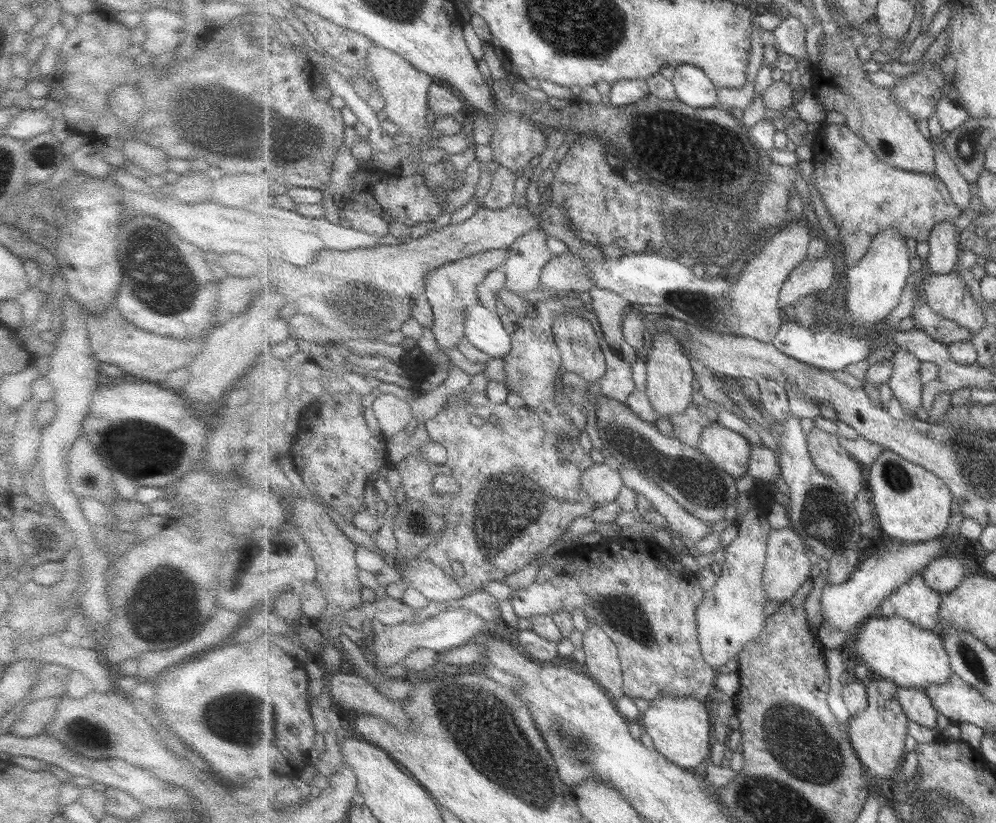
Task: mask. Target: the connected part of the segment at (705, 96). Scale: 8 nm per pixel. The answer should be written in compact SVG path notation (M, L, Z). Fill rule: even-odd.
M691 64L677 66L672 81L679 101L699 109L717 106L719 88L699 67Z

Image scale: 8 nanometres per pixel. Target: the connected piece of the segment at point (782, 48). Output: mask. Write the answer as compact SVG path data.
M787 16L773 32L777 42L776 50L793 58L807 60L807 29L799 18Z

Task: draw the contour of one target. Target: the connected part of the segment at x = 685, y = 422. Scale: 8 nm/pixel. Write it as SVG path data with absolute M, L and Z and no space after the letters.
M693 404L681 414L671 417L670 421L676 437L693 448L699 448L703 431L714 425L714 422L700 411L699 406Z

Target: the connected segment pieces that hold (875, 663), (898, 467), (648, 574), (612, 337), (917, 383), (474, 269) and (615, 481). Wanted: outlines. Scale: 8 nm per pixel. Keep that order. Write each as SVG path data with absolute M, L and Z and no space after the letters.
M878 613L870 616L853 637L856 657L865 663L872 673L897 684L900 688L926 689L951 682L954 672L950 654L943 638L936 631L917 626L900 616L886 617Z
M885 449L869 471L868 486L872 493L878 526L902 542L927 542L945 535L953 515L954 494L938 475L926 467L909 462Z
M616 537L609 546L597 550L552 556L540 566L537 580L531 586L513 591L510 602L517 617L530 619L537 615L553 616L564 610L580 610L587 620L600 626L618 646L623 667L623 686L629 698L657 700L662 696L697 698L701 702L712 698L716 689L717 670L703 658L698 639L696 610L702 604L706 590L701 588L695 571L694 558L683 555L678 563L655 540L627 540Z
M601 287L590 290L594 314L598 318L604 338L613 350L619 352L624 342L623 324L627 311L632 308L629 300L620 294Z
M901 349L895 350L892 358L893 374L887 384L895 398L899 399L908 414L917 414L923 407L924 385L920 377L922 361L913 353Z
M490 250L476 254L473 258L463 258L441 266L427 277L425 293L434 310L434 323L431 326L433 337L439 350L446 354L448 350L457 348L463 340L466 329L467 309L480 302L478 286L492 271L503 268L507 263L510 250Z
M595 463L583 473L581 486L600 506L615 501L625 484L619 468L615 470L607 464Z

